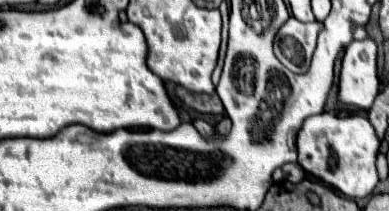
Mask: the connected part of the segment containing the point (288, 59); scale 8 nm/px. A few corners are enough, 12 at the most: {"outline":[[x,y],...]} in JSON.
{"outline":[[289,17],[275,37],[277,59],[307,73],[319,23]]}

